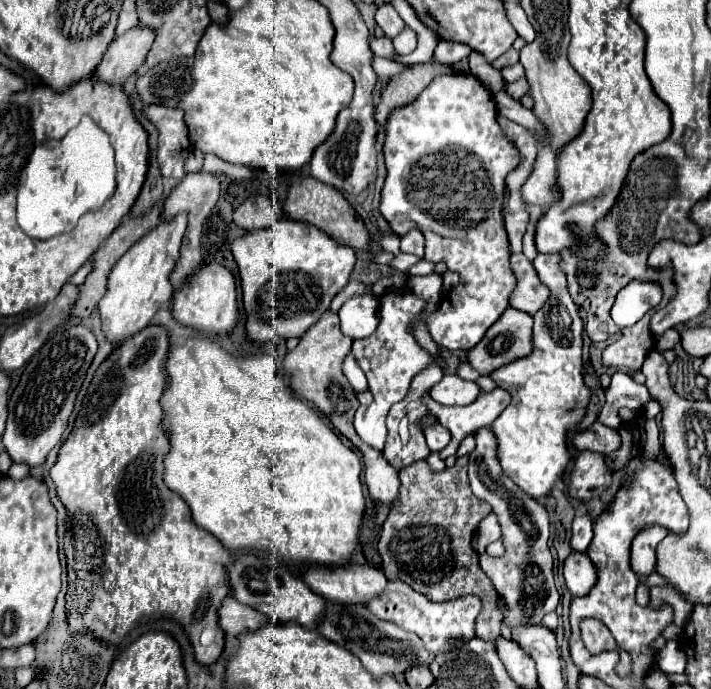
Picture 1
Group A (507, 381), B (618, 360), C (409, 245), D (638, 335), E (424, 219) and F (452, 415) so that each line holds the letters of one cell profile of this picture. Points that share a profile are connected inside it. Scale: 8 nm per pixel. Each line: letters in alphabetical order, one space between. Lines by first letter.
A
B D
C
E
F

